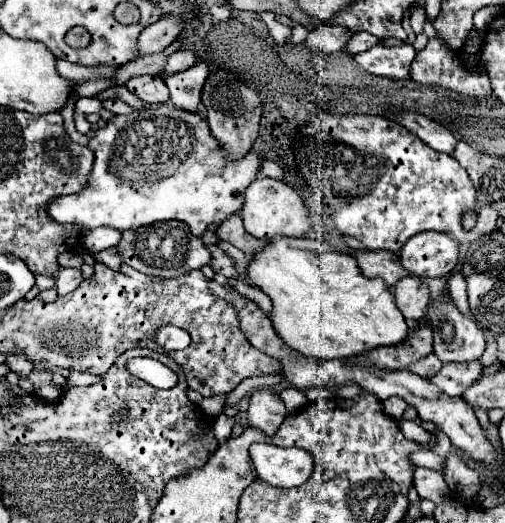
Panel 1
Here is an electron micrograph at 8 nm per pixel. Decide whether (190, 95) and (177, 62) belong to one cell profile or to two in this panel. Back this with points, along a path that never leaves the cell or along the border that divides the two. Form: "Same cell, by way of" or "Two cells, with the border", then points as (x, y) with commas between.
Two cells, with the border (164, 78), (167, 78), (169, 75), (172, 75), (173, 73), (180, 73), (181, 71), (186, 71), (187, 69), (194, 67), (196, 64)

